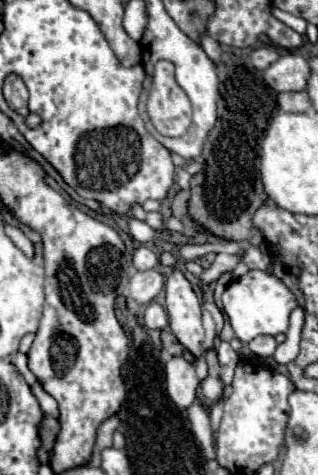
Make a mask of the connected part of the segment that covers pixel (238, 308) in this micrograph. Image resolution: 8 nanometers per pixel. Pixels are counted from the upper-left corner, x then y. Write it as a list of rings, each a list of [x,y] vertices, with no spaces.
[[[249,271],[247,275],[239,277],[239,279],[233,279],[225,293],[223,293],[223,313],[229,317],[229,323],[235,331],[235,337],[241,341],[241,343],[249,343],[251,339],[255,339],[257,335],[279,335],[279,333],[285,333],[287,327],[289,327],[289,315],[291,311],[297,307],[297,299],[295,295],[289,291],[289,287],[275,275],[267,273],[267,271]]]

